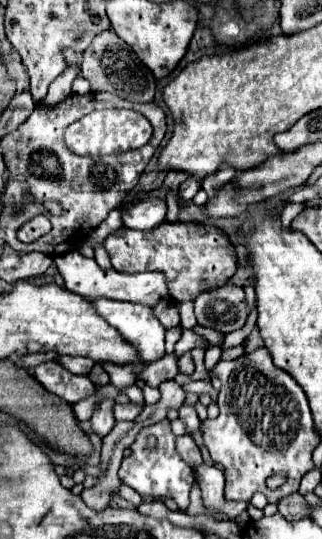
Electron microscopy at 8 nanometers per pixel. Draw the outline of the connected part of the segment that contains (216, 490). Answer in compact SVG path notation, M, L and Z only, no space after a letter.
M200 465L196 469L196 479L198 479L200 489L202 489L204 505L214 509L214 511L226 513L230 519L234 519L236 515L246 511L246 507L250 505L244 501L226 501L224 498L225 476L223 471L216 469L216 467Z

